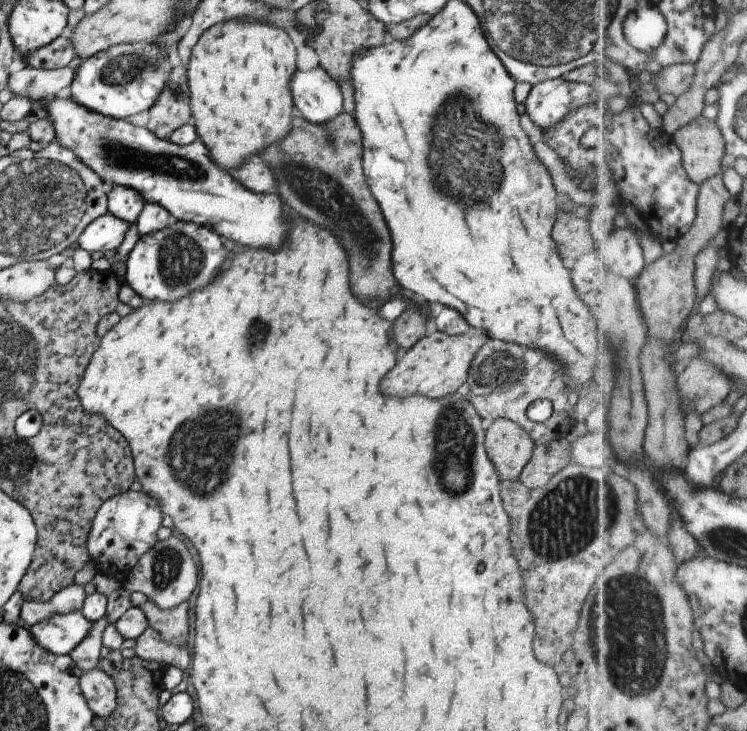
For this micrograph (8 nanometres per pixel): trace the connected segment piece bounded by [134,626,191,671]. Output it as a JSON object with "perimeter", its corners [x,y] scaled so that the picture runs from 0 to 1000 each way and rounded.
{"perimeter":[[[199,856],[182,874],[181,892],[190,904],[207,906],[212,910],[230,910],[246,917],[254,914],[254,892],[249,884],[229,882],[217,874]]]}

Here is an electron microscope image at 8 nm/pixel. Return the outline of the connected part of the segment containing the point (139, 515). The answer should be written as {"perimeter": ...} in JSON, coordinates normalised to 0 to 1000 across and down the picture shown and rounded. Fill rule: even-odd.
{"perimeter":[[[169,672],[134,691],[134,698],[123,714],[123,725],[119,725],[116,754],[120,767],[129,772],[131,781],[141,781],[150,788],[171,788],[161,777],[177,777],[212,741],[209,728],[216,721],[218,700],[207,681],[193,672]]]}

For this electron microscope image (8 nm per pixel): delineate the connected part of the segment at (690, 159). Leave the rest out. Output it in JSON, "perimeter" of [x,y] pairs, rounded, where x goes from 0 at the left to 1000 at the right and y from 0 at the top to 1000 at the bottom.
{"perimeter":[[[940,157],[922,171],[913,172],[898,187],[912,207],[913,224],[922,233],[926,246],[941,253],[949,244],[968,235],[965,227],[969,211],[973,209],[973,194],[960,164]]]}

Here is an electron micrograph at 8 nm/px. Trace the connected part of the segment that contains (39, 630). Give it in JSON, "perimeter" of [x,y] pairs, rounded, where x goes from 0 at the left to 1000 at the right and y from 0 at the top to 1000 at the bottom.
{"perimeter":[[[107,837],[74,840],[40,859],[41,871],[64,892],[92,896],[115,870],[123,852]]]}

